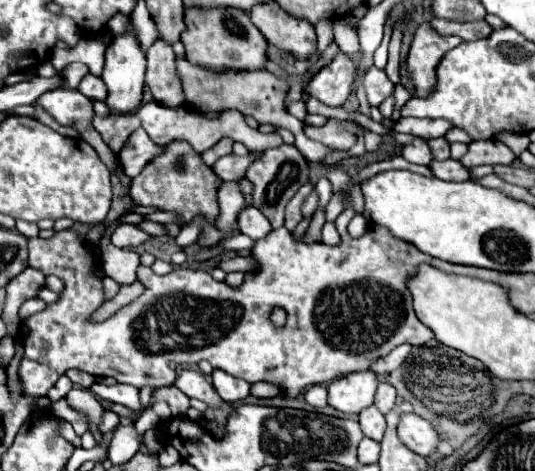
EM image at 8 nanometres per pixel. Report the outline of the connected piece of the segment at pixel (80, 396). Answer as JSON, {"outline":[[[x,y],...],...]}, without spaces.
{"outline":[[[72,388],[66,398],[68,406],[84,416],[88,416],[88,424],[90,424],[90,432],[98,432],[98,424],[104,416],[104,406],[100,404],[100,400],[96,400],[96,396],[86,390],[86,388]]]}

